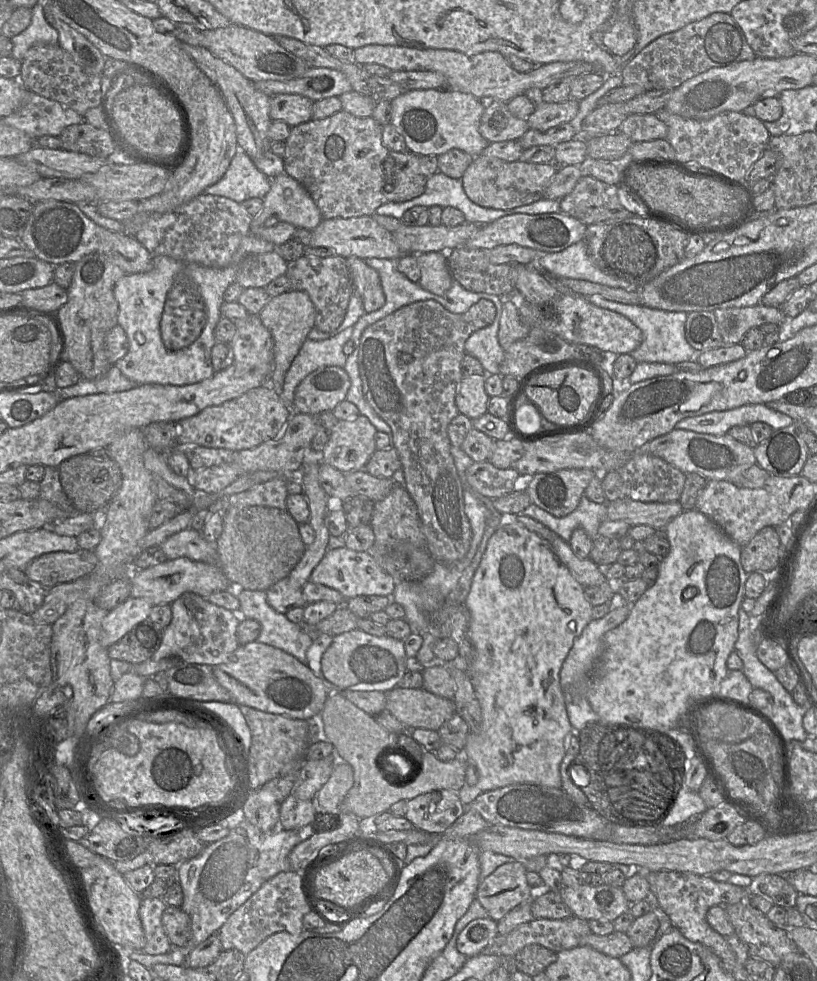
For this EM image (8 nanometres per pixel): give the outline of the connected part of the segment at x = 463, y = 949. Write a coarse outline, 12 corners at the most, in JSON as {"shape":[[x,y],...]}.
{"shape":[[473,920],[460,932],[457,950],[477,956],[497,936],[496,921]]}

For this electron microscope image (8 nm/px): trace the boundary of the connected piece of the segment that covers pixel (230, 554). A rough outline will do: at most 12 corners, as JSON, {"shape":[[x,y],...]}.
{"shape":[[226,507],[217,564],[266,591],[306,550],[287,510]]}

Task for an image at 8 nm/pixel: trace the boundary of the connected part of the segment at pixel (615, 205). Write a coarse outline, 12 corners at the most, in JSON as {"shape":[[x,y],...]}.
{"shape":[[584,174],[559,201],[586,226],[631,217],[618,185]]}

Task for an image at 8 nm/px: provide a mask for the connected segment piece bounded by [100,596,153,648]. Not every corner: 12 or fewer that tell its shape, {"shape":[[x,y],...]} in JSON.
{"shape":[[129,597],[102,620],[100,643],[108,648],[153,605]]}

